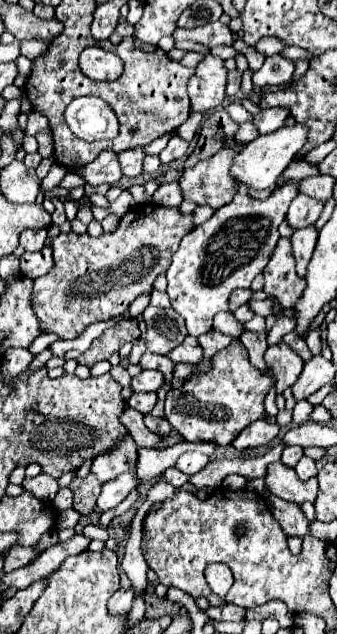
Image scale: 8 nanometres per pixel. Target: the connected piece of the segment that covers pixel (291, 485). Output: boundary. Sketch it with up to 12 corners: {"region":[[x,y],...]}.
{"region":[[273,462],[265,484],[287,502],[315,502],[317,478],[299,482],[295,470]]}

